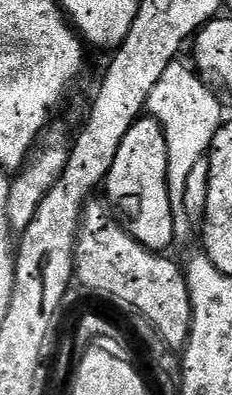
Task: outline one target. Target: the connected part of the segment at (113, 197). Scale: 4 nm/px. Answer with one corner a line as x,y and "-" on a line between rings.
143,115
136,123
132,123
132,127
128,127
128,135
124,135
124,143
120,143
120,151
116,151
116,163
112,163
112,171
108,171
106,176
105,189
105,200
109,208
120,218
126,232
132,234
146,249
166,251
174,241
176,219
168,203
168,143
164,139
164,131
160,123
153,117

